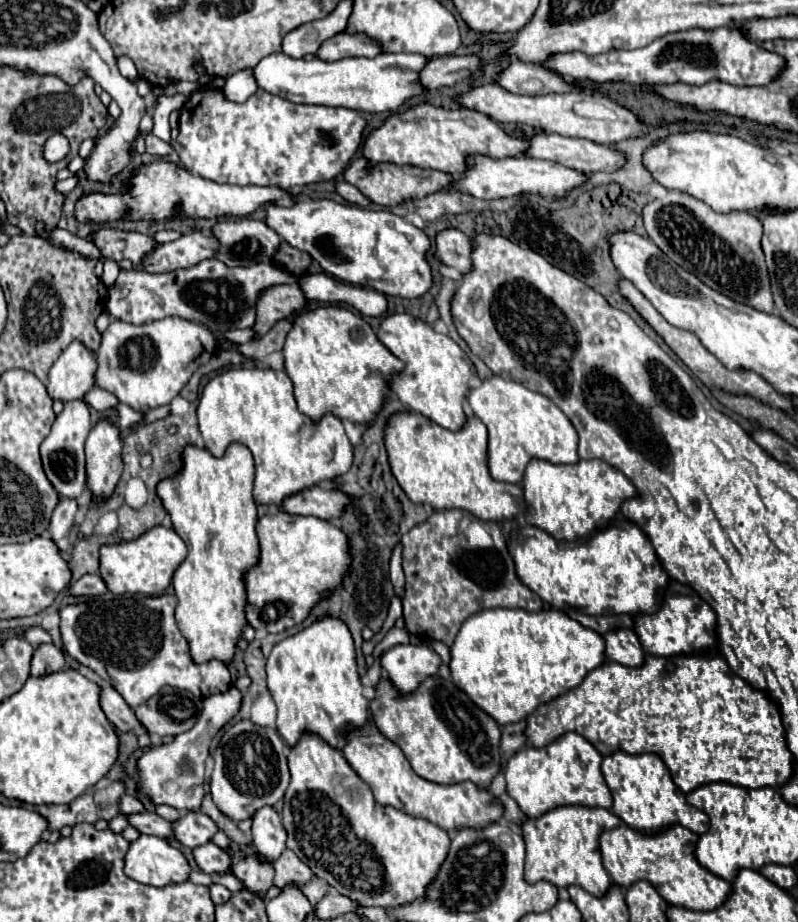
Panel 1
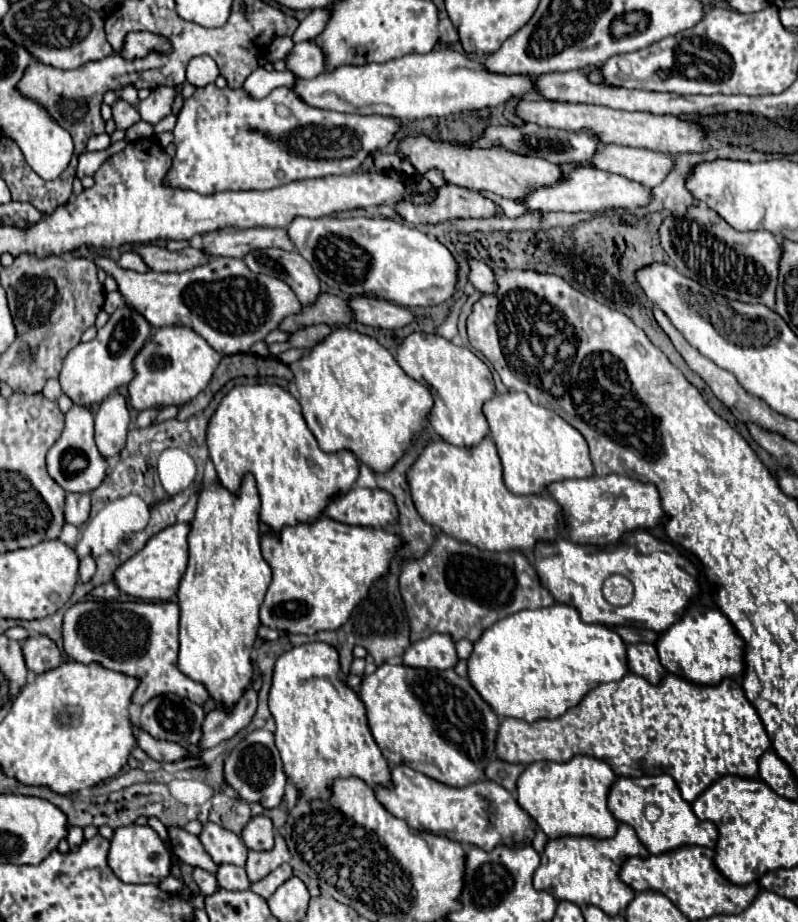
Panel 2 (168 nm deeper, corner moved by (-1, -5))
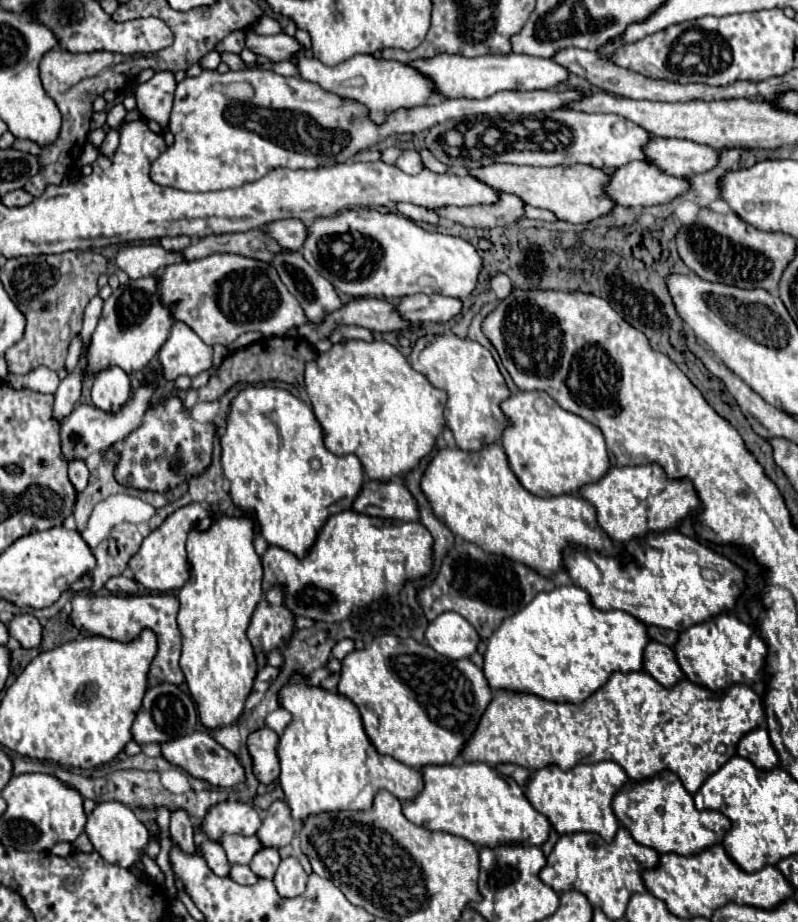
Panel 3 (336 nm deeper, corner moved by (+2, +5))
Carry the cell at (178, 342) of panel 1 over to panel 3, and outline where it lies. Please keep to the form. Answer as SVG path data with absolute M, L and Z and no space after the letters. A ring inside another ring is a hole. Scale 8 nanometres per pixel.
M181 321L171 325L171 333L157 353L159 373L167 381L175 381L179 375L195 377L211 367L213 347L205 345L191 327Z

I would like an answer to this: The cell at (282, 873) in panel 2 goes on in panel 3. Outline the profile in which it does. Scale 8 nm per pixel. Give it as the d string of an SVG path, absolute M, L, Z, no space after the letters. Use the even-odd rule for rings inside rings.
M261 849L249 863L251 871L261 877L261 879L273 879L275 871L277 871L277 865L281 863L281 857L279 857L279 851L277 849Z

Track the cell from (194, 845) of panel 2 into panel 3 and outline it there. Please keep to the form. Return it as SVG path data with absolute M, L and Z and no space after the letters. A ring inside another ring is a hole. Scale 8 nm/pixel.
M205 839L201 843L201 853L203 853L203 859L207 861L207 865L219 875L219 877L225 877L229 873L229 861L225 857L225 851L219 843L215 841L209 841Z

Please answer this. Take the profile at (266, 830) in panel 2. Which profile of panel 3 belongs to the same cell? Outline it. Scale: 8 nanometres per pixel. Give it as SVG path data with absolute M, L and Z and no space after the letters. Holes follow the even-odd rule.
M225 801L215 805L203 819L203 829L211 841L219 839L219 833L255 835L261 827L261 813L251 803Z

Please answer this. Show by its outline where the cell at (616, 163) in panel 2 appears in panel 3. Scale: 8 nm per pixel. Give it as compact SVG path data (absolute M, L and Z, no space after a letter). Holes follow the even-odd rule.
M653 139L645 145L645 157L663 173L685 177L713 169L719 161L719 151L685 139Z

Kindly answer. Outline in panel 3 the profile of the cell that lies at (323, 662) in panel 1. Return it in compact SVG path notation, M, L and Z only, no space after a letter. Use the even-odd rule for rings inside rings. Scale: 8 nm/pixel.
M297 671L293 673L293 681L281 689L279 705L293 717L277 745L281 763L279 785L297 821L303 821L307 813L369 809L373 795L379 789L391 791L401 801L407 801L421 791L421 773L373 747L363 729L359 709L345 695L309 685L309 677Z

